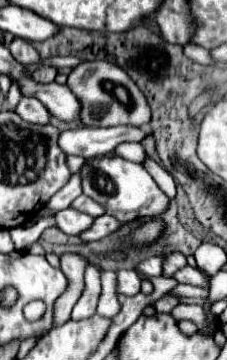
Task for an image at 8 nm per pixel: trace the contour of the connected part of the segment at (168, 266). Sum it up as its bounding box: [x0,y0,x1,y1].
[163,253,187,277]

